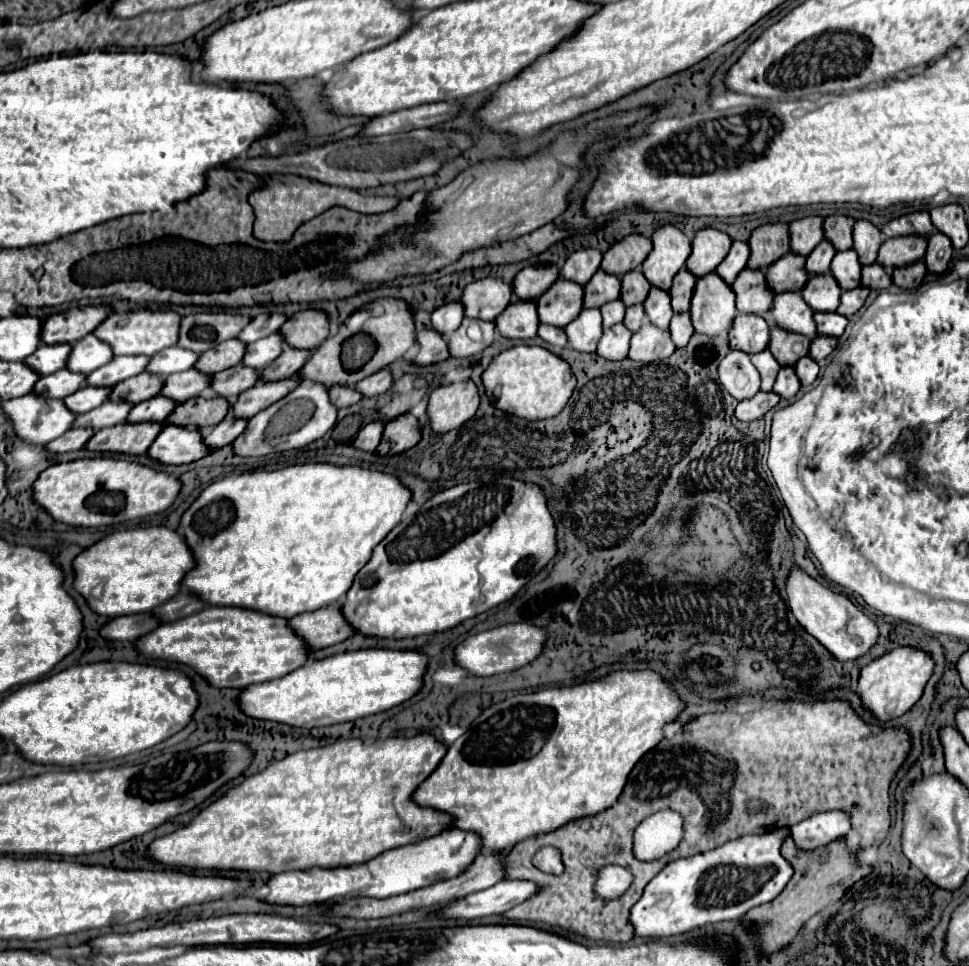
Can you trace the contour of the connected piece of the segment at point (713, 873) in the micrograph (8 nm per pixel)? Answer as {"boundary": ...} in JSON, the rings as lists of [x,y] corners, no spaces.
{"boundary":[[[777,831],[747,835],[713,851],[671,861],[655,879],[649,881],[641,899],[631,907],[629,923],[633,925],[635,937],[667,939],[721,921],[739,919],[749,909],[773,901],[783,891],[791,875],[793,867],[787,865],[777,851]]]}

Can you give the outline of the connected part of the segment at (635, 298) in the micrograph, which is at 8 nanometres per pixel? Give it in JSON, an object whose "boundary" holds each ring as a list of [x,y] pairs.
{"boundary":[[[631,271],[621,277],[621,299],[625,307],[631,307],[635,303],[643,303],[647,299],[651,285],[643,277],[641,271]]]}

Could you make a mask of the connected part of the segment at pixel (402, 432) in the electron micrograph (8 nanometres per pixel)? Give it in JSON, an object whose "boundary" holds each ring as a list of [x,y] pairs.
{"boundary":[[[401,415],[399,419],[393,419],[385,425],[383,439],[379,447],[375,449],[377,455],[399,455],[413,445],[417,445],[421,439],[419,433],[419,421],[413,415]]]}

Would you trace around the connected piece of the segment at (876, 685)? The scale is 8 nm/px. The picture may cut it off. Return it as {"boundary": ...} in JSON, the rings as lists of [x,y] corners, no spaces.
{"boundary":[[[899,647],[889,651],[887,655],[875,659],[867,667],[861,669],[857,693],[861,697],[861,705],[879,721],[887,723],[901,715],[905,715],[923,695],[923,687],[929,681],[933,673],[933,659],[929,653],[911,649],[911,647]]]}

